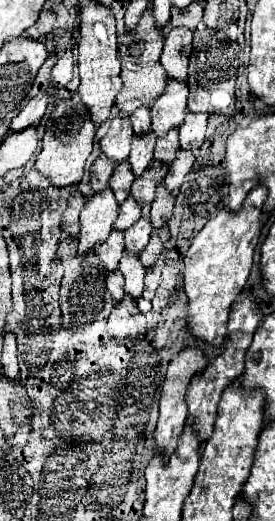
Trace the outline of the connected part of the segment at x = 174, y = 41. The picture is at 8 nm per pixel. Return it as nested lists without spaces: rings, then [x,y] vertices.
[[[188,28],[170,30],[164,36],[164,50],[160,56],[160,64],[168,72],[168,78],[180,82],[188,80],[192,42],[194,42],[194,32]]]

